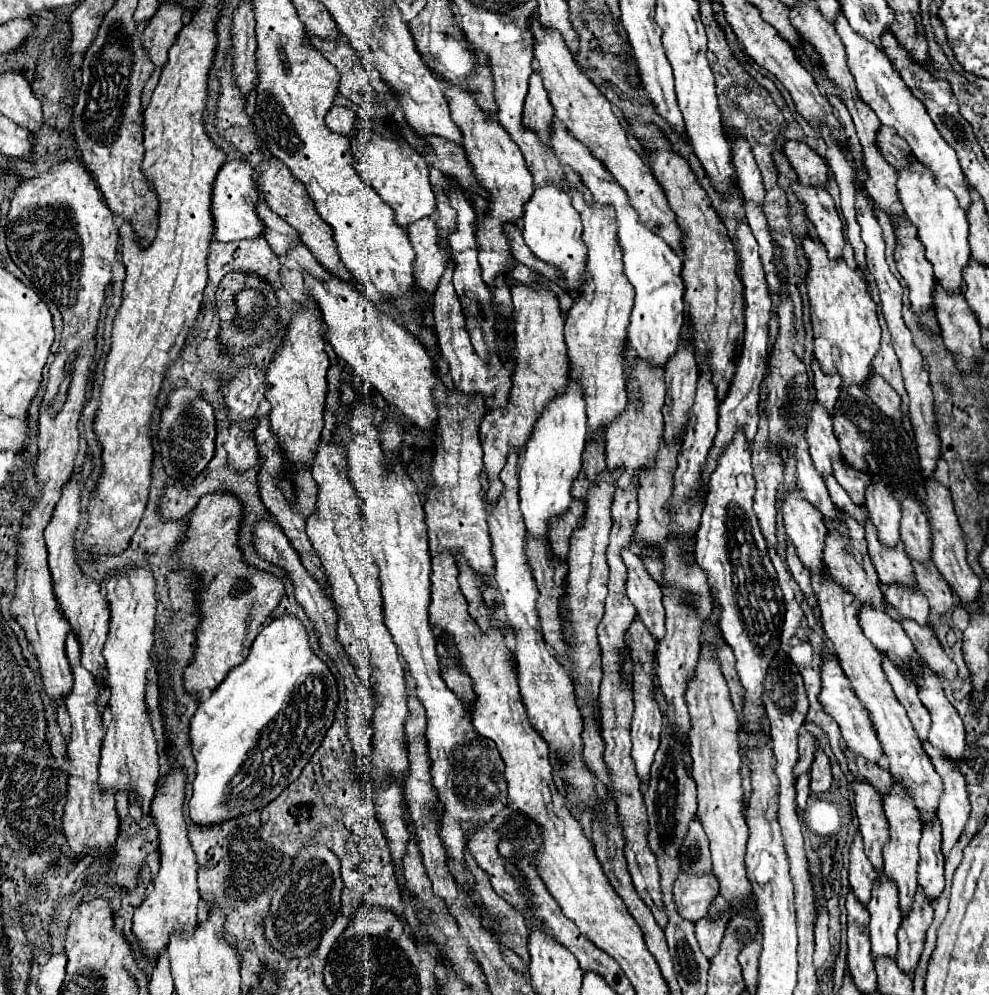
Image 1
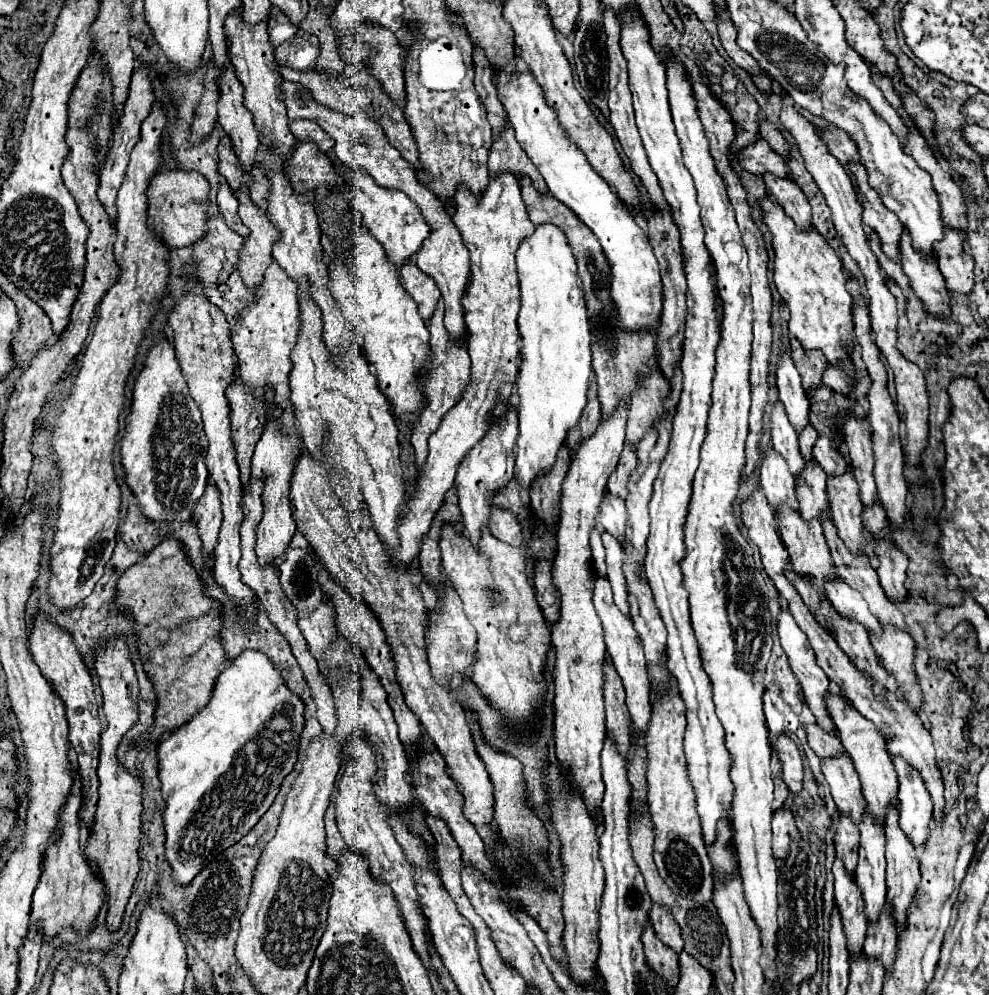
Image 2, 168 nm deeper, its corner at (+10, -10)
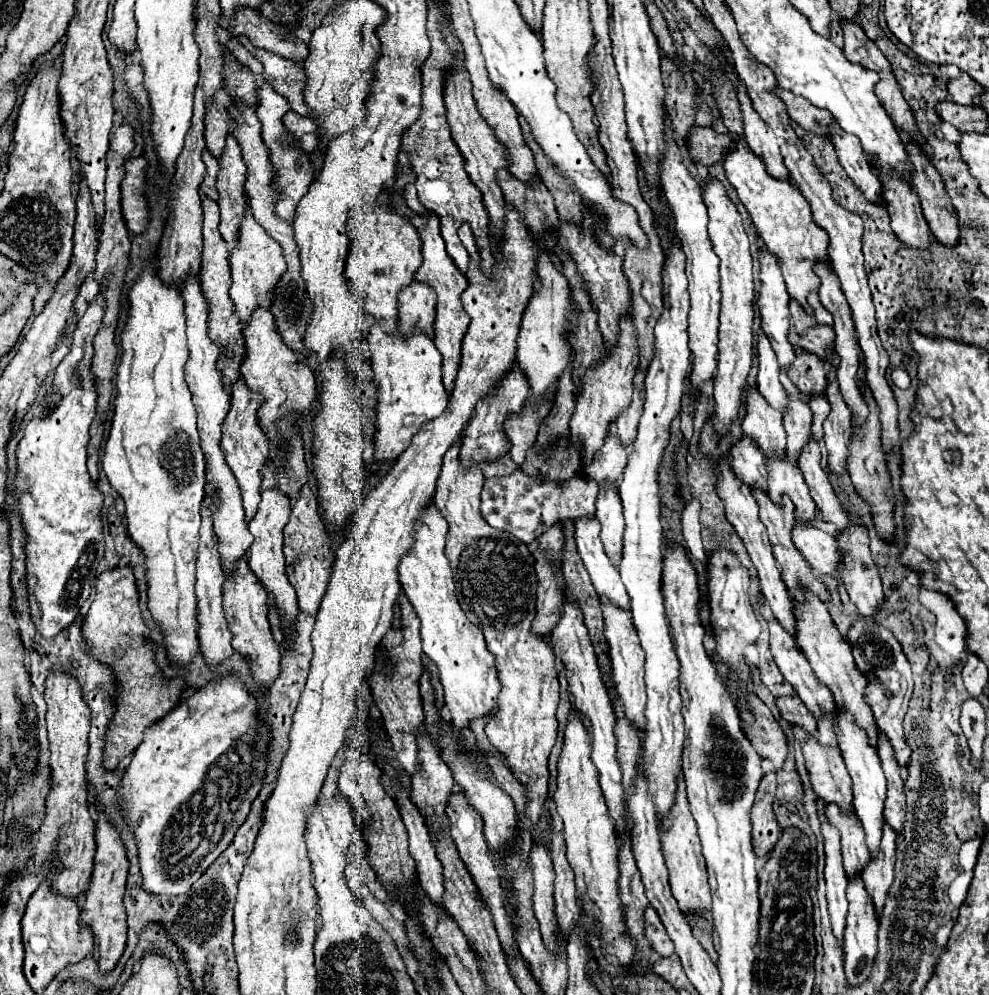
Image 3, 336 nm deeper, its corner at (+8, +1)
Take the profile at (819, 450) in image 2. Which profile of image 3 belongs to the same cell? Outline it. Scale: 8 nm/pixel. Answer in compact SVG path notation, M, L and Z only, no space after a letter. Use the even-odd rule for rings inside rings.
M811 397L809 407L813 411L813 439L821 443L823 441L823 421L829 415L829 401L825 397Z

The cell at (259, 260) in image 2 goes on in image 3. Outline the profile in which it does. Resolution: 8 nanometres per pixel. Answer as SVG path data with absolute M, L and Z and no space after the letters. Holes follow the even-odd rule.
M231 131L227 137L227 145L223 157L219 161L221 171L217 177L217 191L221 195L219 209L221 209L221 237L227 243L229 251L237 245L239 239L239 225L247 211L247 203L243 199L243 183L245 183L245 163L241 157L241 147L233 139Z

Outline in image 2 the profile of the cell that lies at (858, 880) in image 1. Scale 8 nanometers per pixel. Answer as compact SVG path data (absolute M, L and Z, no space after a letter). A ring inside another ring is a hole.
M839 812L839 822L835 830L835 850L837 856L845 862L845 868L849 874L857 868L857 848L859 848L859 828L853 824L851 816L845 812Z

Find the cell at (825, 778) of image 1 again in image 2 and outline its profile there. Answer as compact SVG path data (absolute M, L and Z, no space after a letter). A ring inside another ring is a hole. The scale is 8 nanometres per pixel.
M769 734L769 744L771 750L775 750L777 760L781 762L781 778L787 784L789 792L799 792L803 778L803 764L795 742L787 734Z

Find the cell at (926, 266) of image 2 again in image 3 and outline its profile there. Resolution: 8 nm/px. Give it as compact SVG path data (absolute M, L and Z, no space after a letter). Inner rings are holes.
M893 179L883 185L883 199L887 203L887 211L891 215L891 229L897 239L907 247L929 249L931 235L929 225L925 221L921 201L909 183Z

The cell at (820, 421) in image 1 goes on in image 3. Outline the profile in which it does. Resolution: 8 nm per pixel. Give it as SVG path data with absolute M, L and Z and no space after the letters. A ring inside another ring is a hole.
M761 251L759 257L761 257L761 275L759 275L761 287L759 287L759 295L757 295L757 307L759 307L761 319L763 319L763 331L777 353L781 369L787 373L795 361L795 349L789 343L789 329L793 327L791 315L789 315L789 295L787 295L787 287L785 287L785 281L783 281L781 269L777 267L775 257L769 251Z

